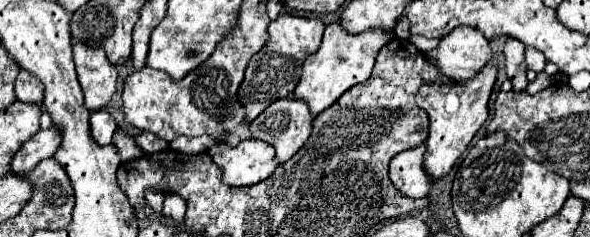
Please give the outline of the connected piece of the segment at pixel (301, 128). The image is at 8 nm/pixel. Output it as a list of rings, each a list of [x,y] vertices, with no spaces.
[[[286,97],[274,101],[260,117],[252,121],[256,139],[270,143],[276,149],[276,161],[288,161],[310,137],[312,115],[306,101]]]

